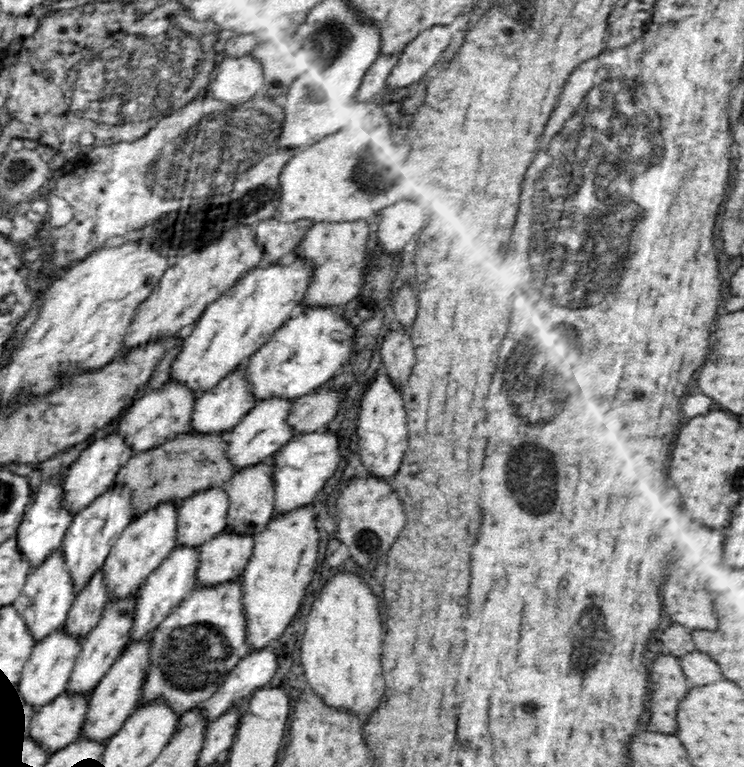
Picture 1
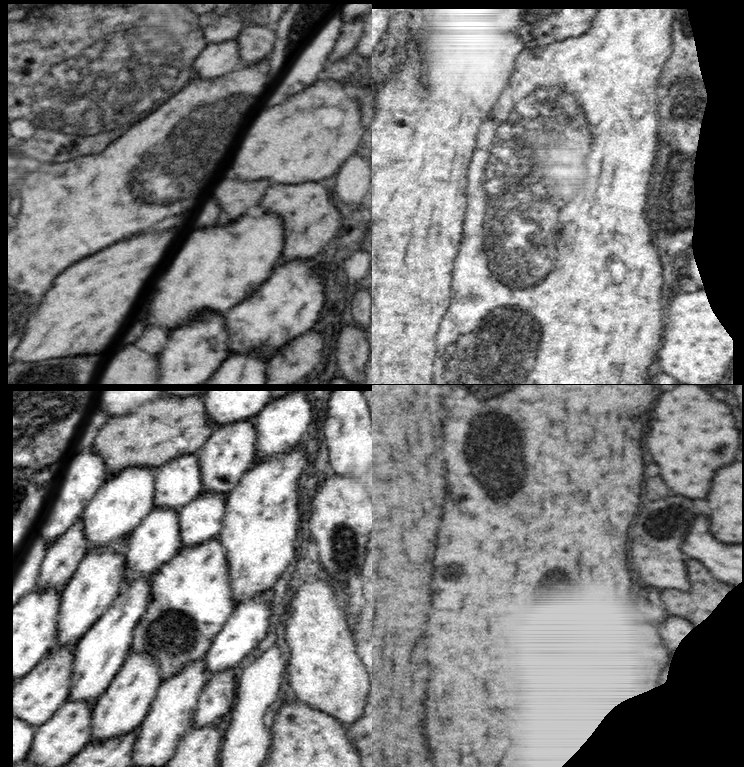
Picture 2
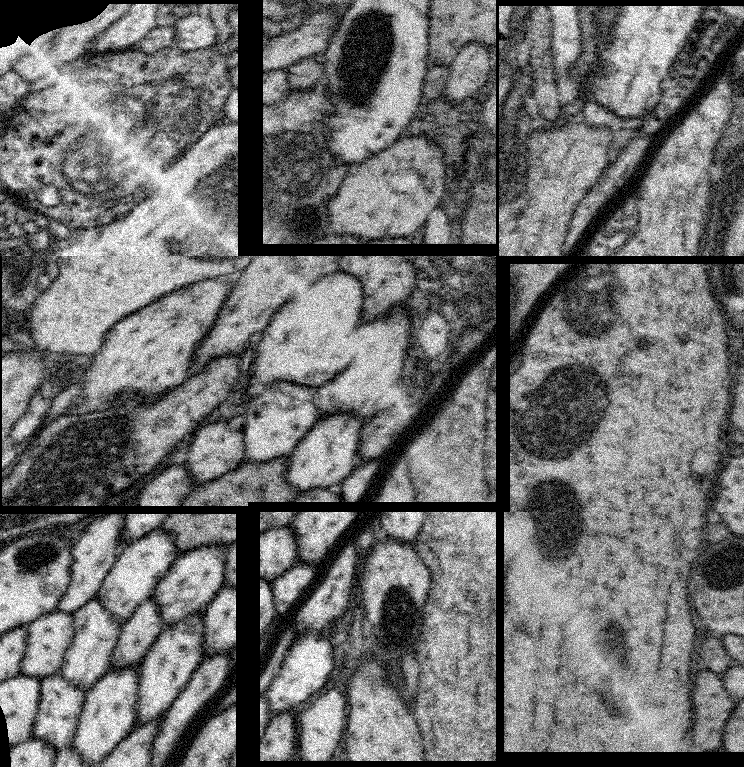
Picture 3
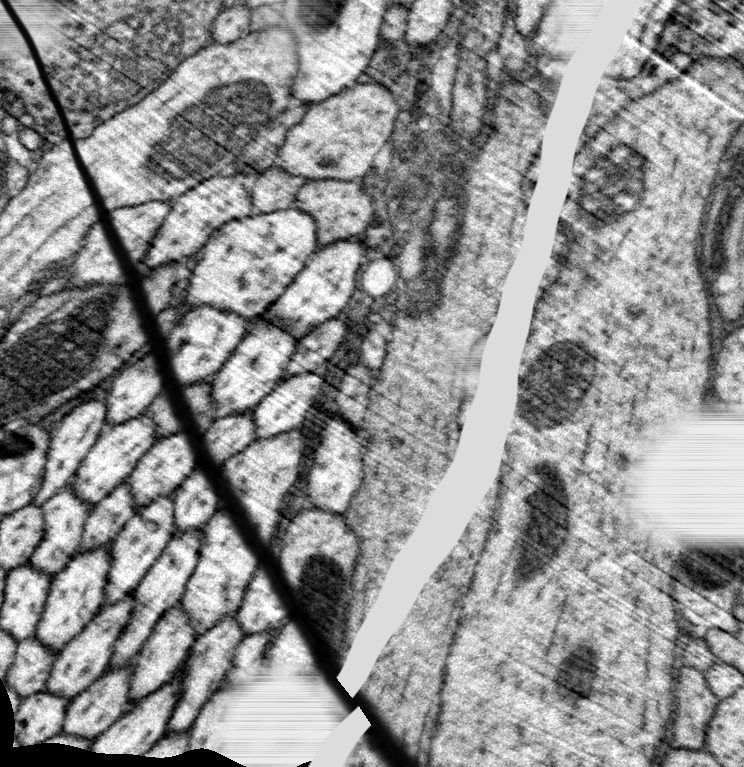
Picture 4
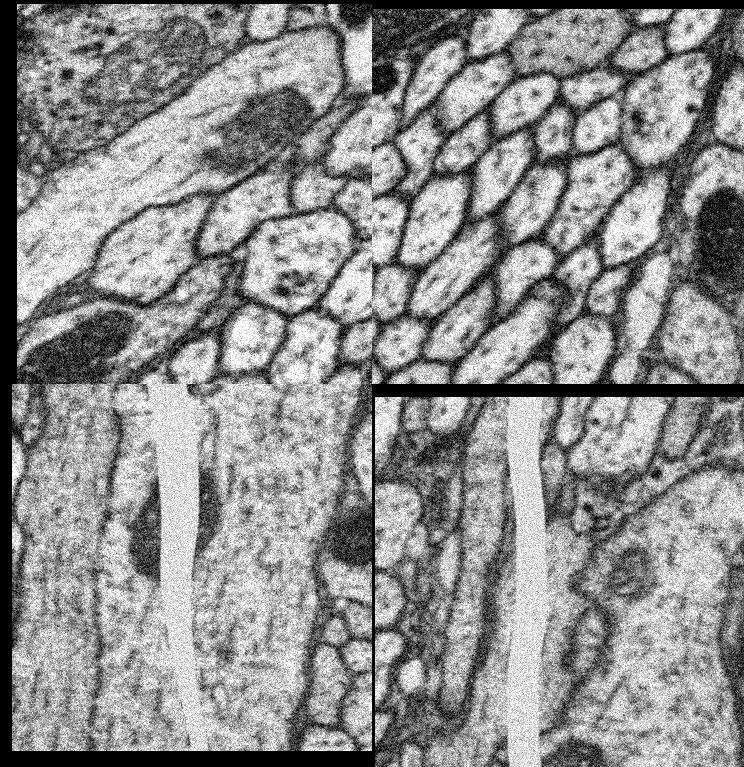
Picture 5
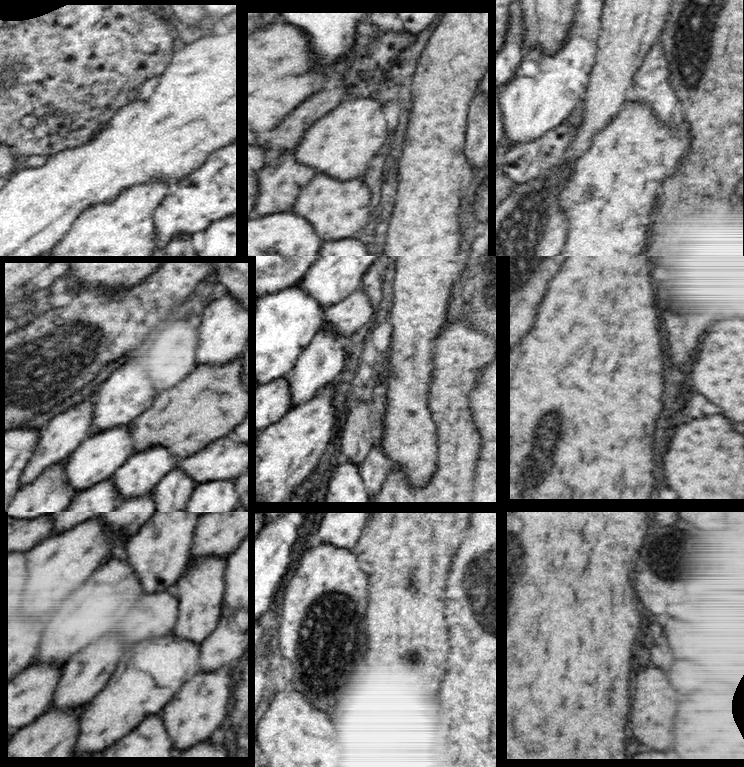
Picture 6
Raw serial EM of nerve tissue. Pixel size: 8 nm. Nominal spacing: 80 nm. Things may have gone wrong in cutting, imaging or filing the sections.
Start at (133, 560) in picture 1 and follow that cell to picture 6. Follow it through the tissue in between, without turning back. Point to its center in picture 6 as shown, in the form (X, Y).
(139, 475)

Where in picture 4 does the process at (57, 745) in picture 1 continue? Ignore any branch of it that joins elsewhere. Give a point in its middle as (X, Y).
(85, 659)

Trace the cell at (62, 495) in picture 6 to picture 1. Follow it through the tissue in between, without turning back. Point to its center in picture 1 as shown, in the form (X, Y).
(45, 602)

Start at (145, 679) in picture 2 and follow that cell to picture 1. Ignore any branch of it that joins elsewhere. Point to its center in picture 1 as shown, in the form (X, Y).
(148, 729)

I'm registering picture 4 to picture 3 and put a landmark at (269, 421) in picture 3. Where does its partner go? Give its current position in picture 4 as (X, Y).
(186, 356)

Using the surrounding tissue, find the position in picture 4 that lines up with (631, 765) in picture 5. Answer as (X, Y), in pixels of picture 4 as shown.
(604, 374)

